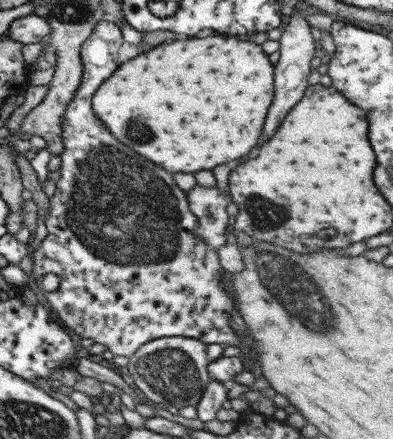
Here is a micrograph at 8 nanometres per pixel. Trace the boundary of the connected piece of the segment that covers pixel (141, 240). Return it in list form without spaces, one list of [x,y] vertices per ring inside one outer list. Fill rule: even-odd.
[[[104,17],[100,22],[96,23],[92,34],[84,41],[81,47],[81,61],[83,63],[83,76],[81,77],[80,87],[72,99],[72,103],[68,105],[64,117],[62,117],[62,142],[64,142],[64,151],[60,153],[60,179],[56,183],[56,193],[50,198],[49,215],[45,219],[48,234],[40,243],[40,247],[32,250],[34,255],[32,275],[34,277],[34,287],[40,293],[47,296],[50,307],[58,314],[58,319],[62,321],[64,327],[70,328],[82,338],[94,340],[94,343],[102,343],[114,355],[122,355],[122,357],[131,356],[144,343],[158,338],[176,338],[188,337],[199,339],[205,344],[220,343],[224,346],[240,347],[240,337],[230,329],[230,317],[232,311],[236,307],[236,303],[232,303],[233,299],[226,291],[226,273],[224,268],[218,262],[218,254],[212,247],[209,247],[196,232],[197,219],[190,212],[189,204],[186,198],[187,193],[175,184],[172,175],[160,171],[160,167],[154,167],[152,163],[148,163],[144,157],[140,157],[138,153],[132,153],[128,147],[124,147],[122,143],[116,143],[116,139],[112,139],[112,135],[108,133],[106,125],[96,117],[92,109],[92,98],[98,88],[116,71],[118,67],[118,51],[124,42],[122,32],[117,23],[113,22],[110,17]],[[47,273],[54,273],[60,278],[59,287],[47,292],[41,289],[42,277]]]

